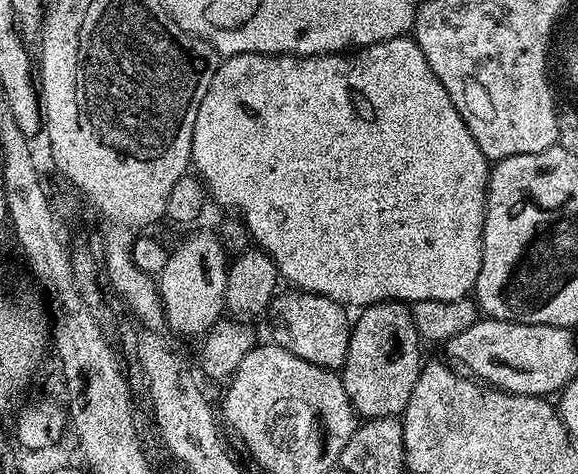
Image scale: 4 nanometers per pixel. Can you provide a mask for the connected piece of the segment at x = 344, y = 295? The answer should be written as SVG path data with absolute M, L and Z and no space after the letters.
M398 35L389 41L375 43L372 47L361 47L350 53L334 55L258 55L257 53L241 53L226 56L219 68L213 73L213 81L209 81L209 89L205 89L205 97L201 97L201 105L197 109L197 121L193 121L193 145L191 146L191 167L194 174L201 180L212 204L219 207L232 207L243 218L249 234L255 238L254 246L266 253L277 265L280 280L292 283L292 288L309 294L319 294L331 298L347 309L362 309L375 303L406 303L417 301L457 301L468 298L474 292L477 273L481 273L481 249L483 248L483 218L487 208L487 177L489 160L481 153L477 141L473 141L473 133L465 125L461 113L453 105L449 93L445 93L445 85L437 81L433 69L429 69L429 61L425 61L425 53L415 44L414 38Z

